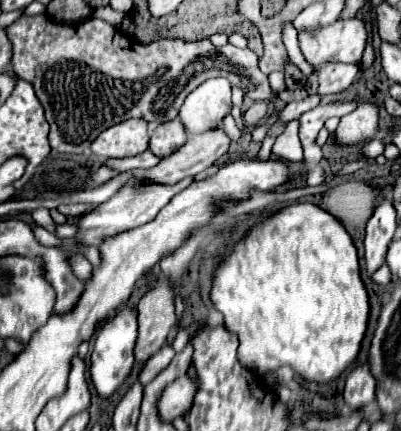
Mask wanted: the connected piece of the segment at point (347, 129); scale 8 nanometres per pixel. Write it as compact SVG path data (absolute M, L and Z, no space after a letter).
M358 104L354 112L340 118L336 136L344 144L356 144L376 138L378 134L378 108L374 104Z

